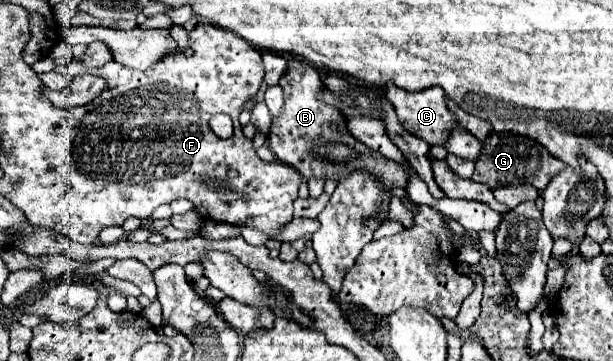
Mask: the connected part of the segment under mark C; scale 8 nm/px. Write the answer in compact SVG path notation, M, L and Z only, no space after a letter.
M388 82L386 84L386 98L394 106L394 110L398 114L398 120L404 126L404 130L414 134L416 138L426 140L430 146L442 144L448 138L448 130L452 130L456 126L456 118L448 110L446 102L444 102L446 94L444 94L444 90L440 90L440 86L432 86L428 90L408 94L406 90L400 90L398 86L392 86L392 82Z

